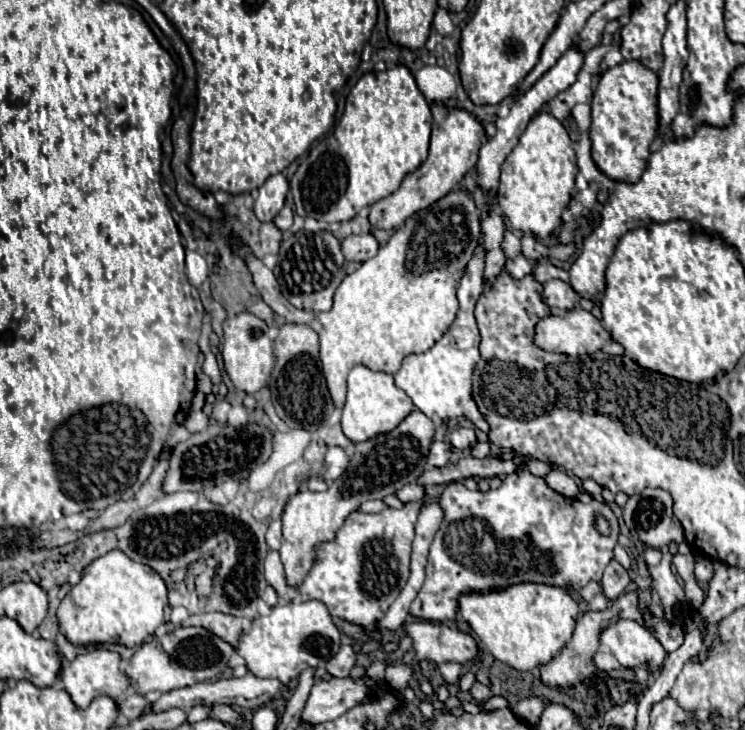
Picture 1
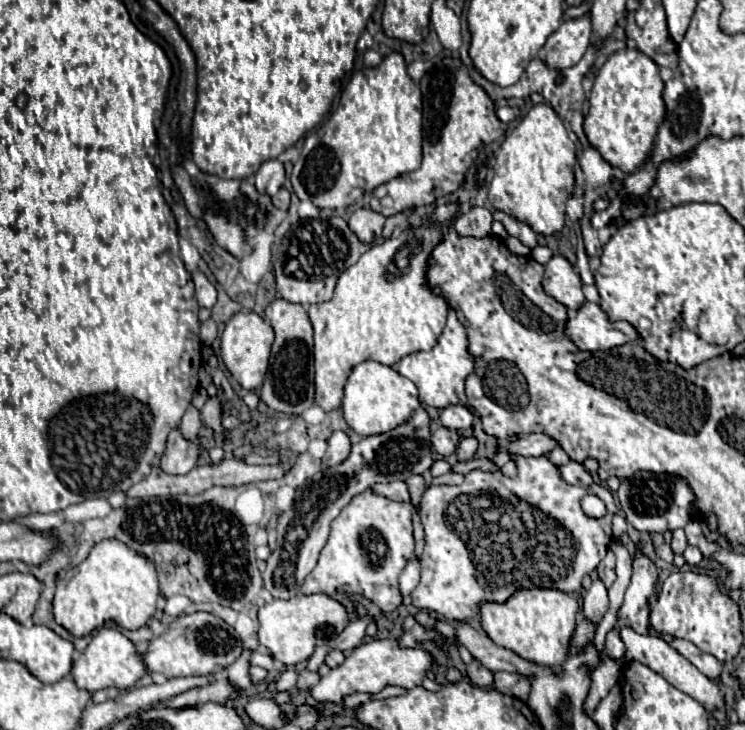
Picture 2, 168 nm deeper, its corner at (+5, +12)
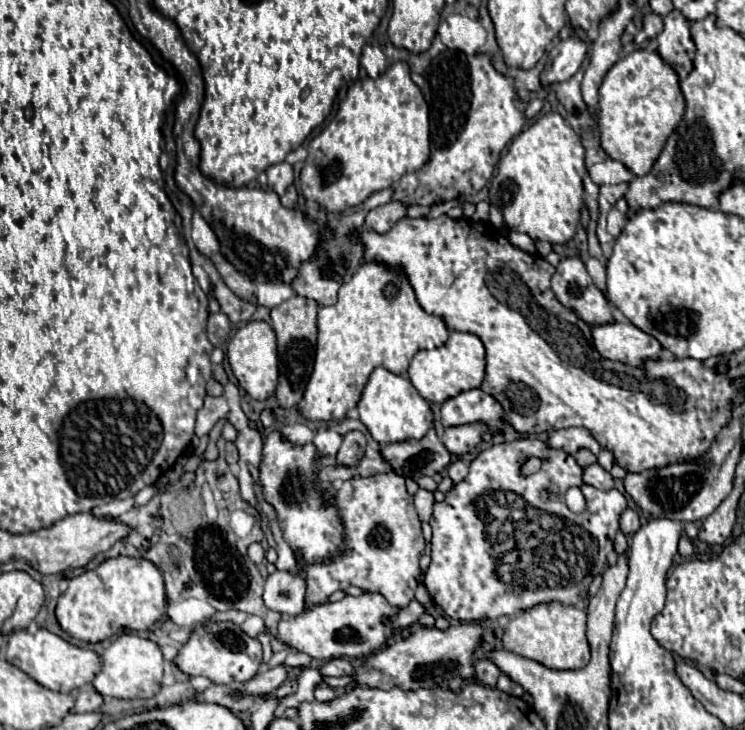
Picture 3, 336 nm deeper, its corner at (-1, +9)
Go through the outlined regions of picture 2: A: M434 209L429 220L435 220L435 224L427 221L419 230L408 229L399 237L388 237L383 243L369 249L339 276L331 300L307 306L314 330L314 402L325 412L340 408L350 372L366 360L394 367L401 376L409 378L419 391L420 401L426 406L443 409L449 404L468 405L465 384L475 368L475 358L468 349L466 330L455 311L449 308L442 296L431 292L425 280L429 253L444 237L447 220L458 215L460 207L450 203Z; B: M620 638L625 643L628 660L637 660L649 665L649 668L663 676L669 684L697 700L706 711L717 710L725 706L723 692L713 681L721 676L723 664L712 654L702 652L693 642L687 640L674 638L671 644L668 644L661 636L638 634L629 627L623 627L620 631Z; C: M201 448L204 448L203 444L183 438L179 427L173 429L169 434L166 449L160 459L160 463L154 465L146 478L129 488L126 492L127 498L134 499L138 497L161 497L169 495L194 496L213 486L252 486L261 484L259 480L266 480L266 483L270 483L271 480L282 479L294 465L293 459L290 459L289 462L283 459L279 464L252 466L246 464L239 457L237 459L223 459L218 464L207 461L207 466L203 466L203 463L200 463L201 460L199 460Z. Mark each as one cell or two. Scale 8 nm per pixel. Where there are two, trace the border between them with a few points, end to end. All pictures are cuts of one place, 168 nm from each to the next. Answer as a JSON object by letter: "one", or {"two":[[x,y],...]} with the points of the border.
{"A":{"two":[[450,309],[437,341],[426,350],[408,353],[393,366]]},"B":{"two":[[670,644],[691,662],[712,680]]},"C":{"two":[[200,463],[189,471],[179,474],[167,473],[159,464]]}}

